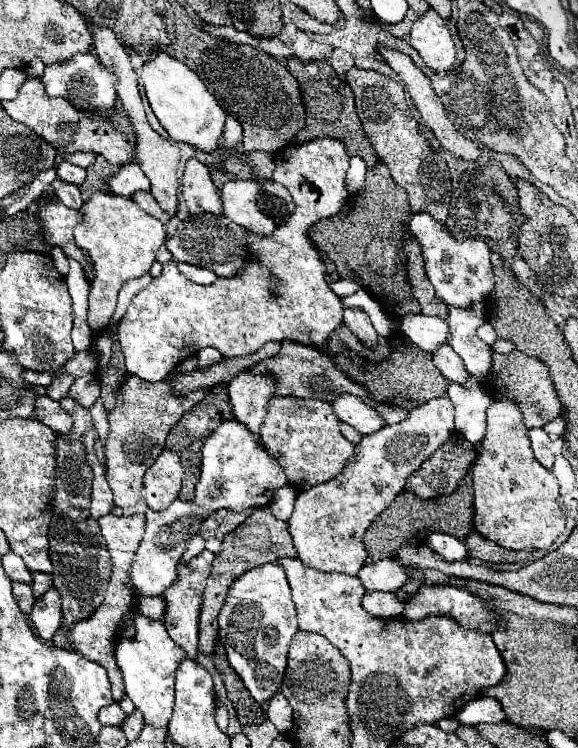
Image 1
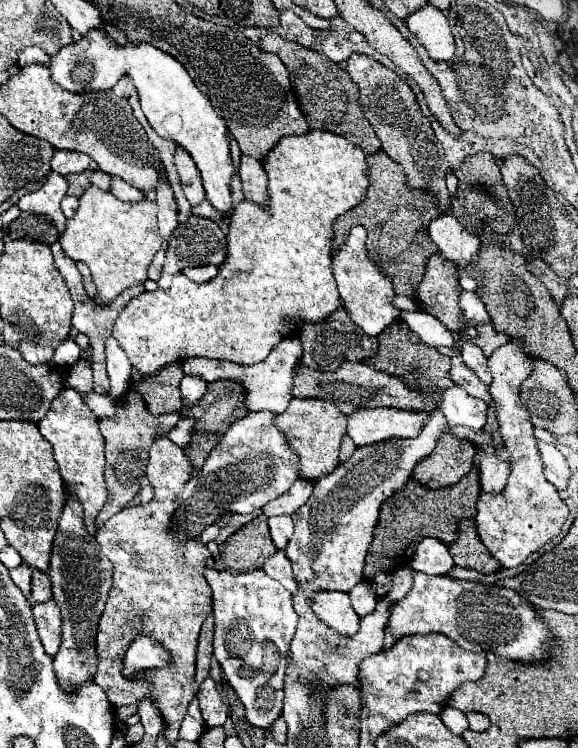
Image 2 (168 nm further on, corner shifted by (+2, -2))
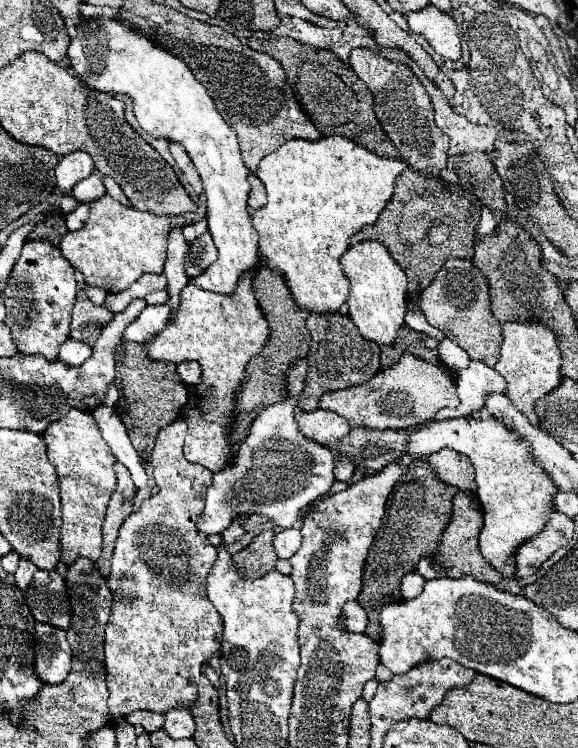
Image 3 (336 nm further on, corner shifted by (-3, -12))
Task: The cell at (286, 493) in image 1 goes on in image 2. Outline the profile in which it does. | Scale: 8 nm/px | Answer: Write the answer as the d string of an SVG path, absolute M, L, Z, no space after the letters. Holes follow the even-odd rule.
M288 514L274 516L274 518L268 518L268 526L270 526L270 536L272 536L274 544L278 548L284 548L286 542L290 540L290 534L292 534L292 518Z

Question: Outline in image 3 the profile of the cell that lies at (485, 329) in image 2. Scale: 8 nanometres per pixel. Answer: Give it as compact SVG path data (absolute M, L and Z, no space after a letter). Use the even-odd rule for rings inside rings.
M449 258L437 272L435 280L421 292L421 308L431 326L441 328L449 340L457 342L471 360L495 366L499 360L501 324L491 312L489 284L473 260Z

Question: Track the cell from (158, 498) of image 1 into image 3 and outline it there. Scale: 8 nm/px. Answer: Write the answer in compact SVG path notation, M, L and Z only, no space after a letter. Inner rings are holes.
M175 420L157 436L151 454L153 478L159 492L145 500L141 508L127 516L119 530L111 558L107 586L113 594L111 616L105 630L105 668L109 686L109 712L113 718L129 716L137 708L167 714L175 706L191 706L197 696L201 664L221 648L223 620L205 594L205 578L217 556L207 534L197 530L197 520L205 508L205 492L213 472L201 464L191 464L183 456L183 438L187 424Z

